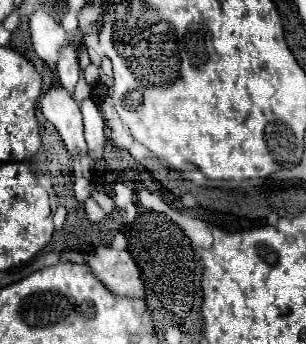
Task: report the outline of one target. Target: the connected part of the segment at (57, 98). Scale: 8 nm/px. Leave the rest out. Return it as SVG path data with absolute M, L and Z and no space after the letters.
M55 82L41 98L41 112L57 128L67 150L73 156L87 154L81 110L73 100L71 92L67 92L59 82Z

